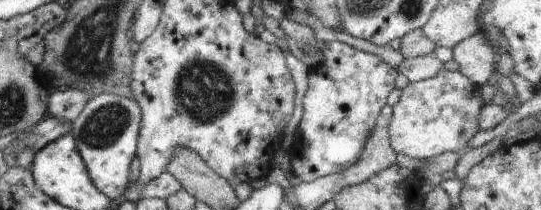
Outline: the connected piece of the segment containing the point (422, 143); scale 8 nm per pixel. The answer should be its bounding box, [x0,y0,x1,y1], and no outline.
[388,67,484,161]

